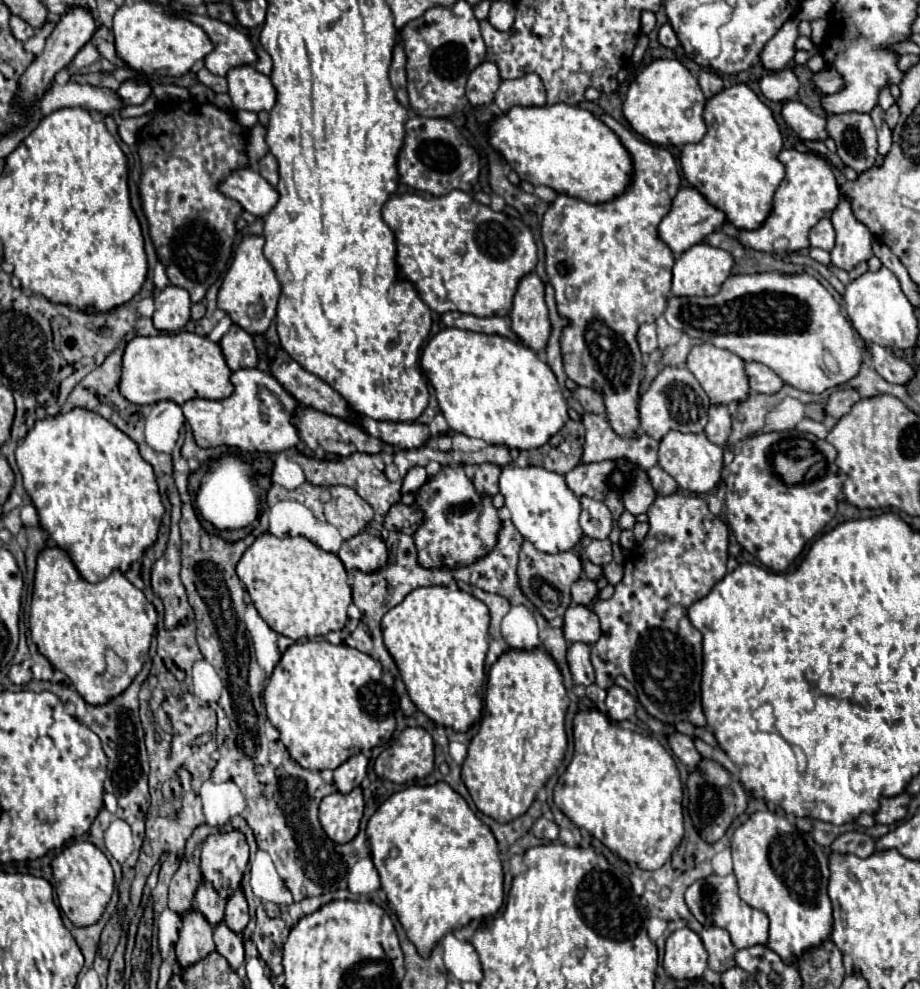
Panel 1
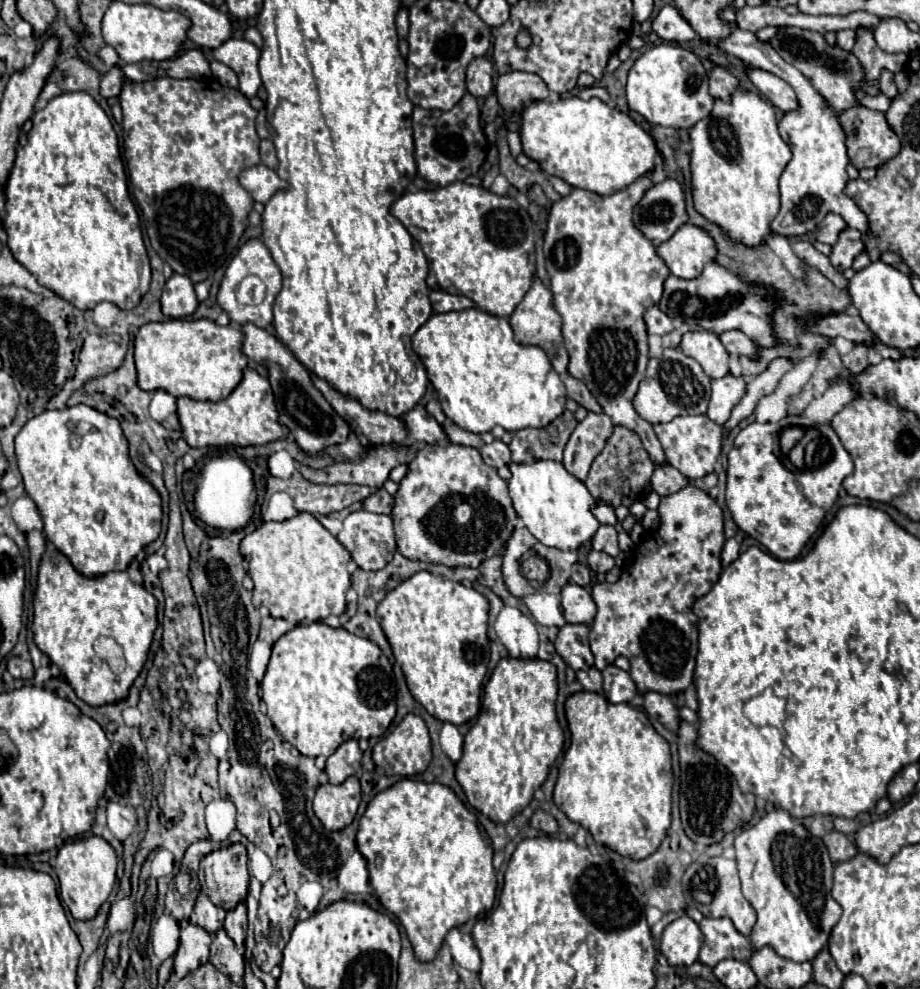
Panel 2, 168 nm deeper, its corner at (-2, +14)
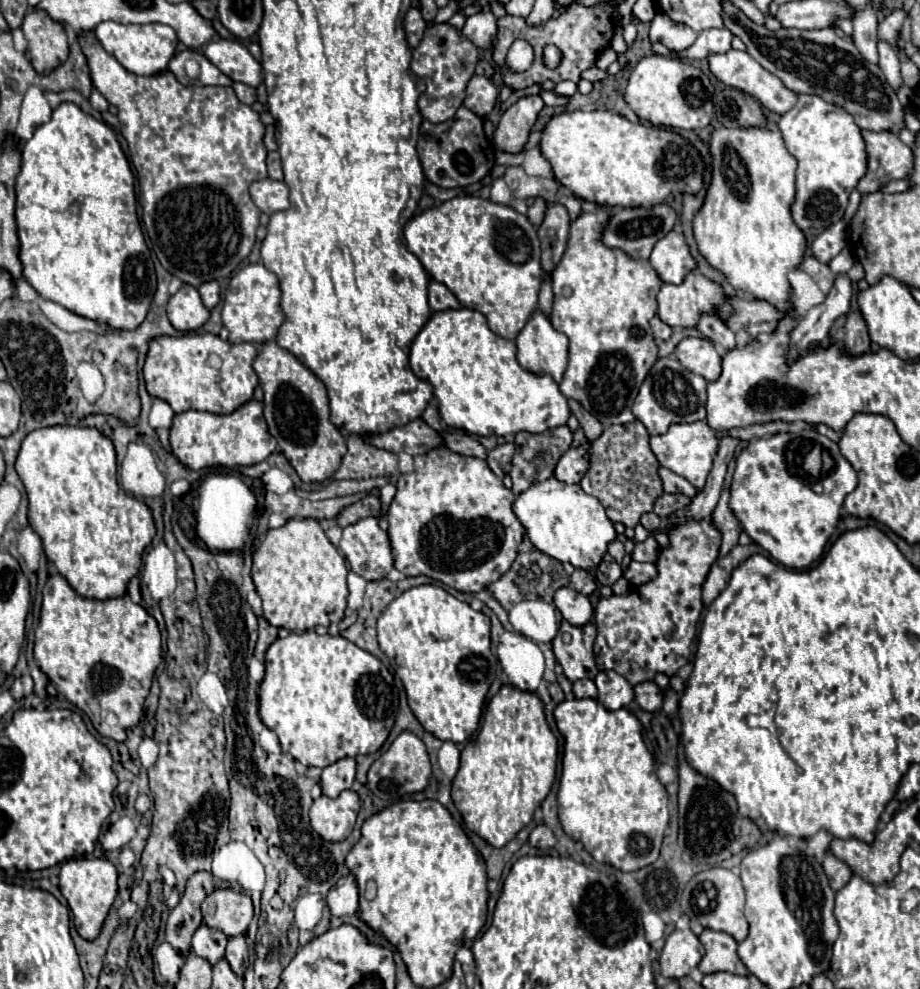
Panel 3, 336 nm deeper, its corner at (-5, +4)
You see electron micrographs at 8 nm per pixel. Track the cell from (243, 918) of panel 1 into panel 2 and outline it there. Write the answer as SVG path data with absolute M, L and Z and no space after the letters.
M239 902L231 912L227 912L223 928L235 940L237 946L243 944L245 934L247 934L247 906L245 906L245 902Z

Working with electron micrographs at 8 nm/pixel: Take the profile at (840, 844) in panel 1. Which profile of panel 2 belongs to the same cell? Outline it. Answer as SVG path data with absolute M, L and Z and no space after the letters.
M829 832L823 840L825 840L825 846L827 846L829 856L831 856L833 862L851 860L859 852L855 842L847 834L843 834L843 832Z

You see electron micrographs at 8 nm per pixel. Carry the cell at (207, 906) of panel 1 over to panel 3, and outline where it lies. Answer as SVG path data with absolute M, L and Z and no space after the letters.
M202 924L192 938L192 952L198 954L200 958L206 958L212 966L218 962L218 958L224 958L224 948L226 948L226 936L218 930L208 928Z

